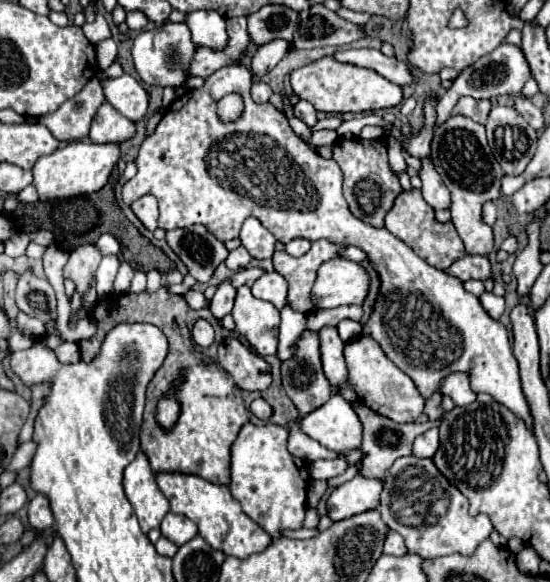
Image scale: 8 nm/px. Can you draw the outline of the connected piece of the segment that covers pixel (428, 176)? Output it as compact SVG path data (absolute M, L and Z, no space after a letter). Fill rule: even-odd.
M423 159L423 169L419 171L419 177L423 181L423 197L427 205L431 205L435 211L449 209L451 207L451 195L447 187L443 185L439 173L435 173L435 167L429 159Z

